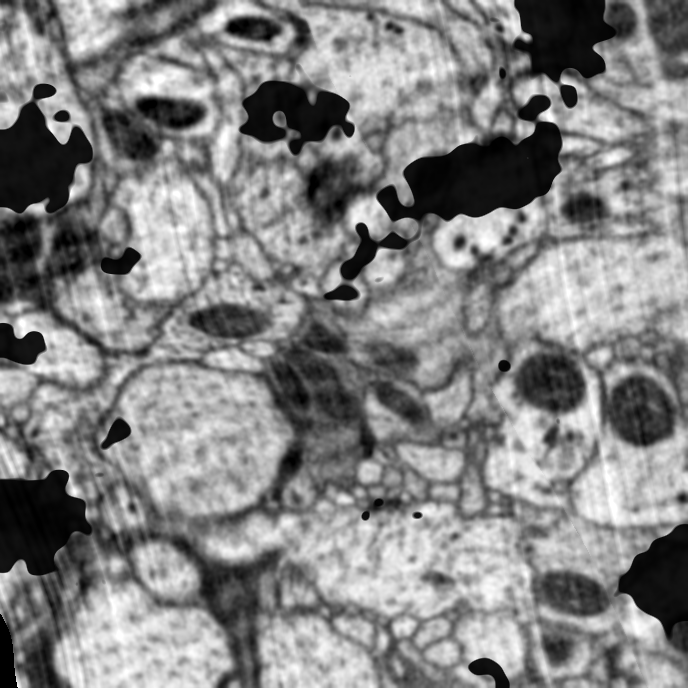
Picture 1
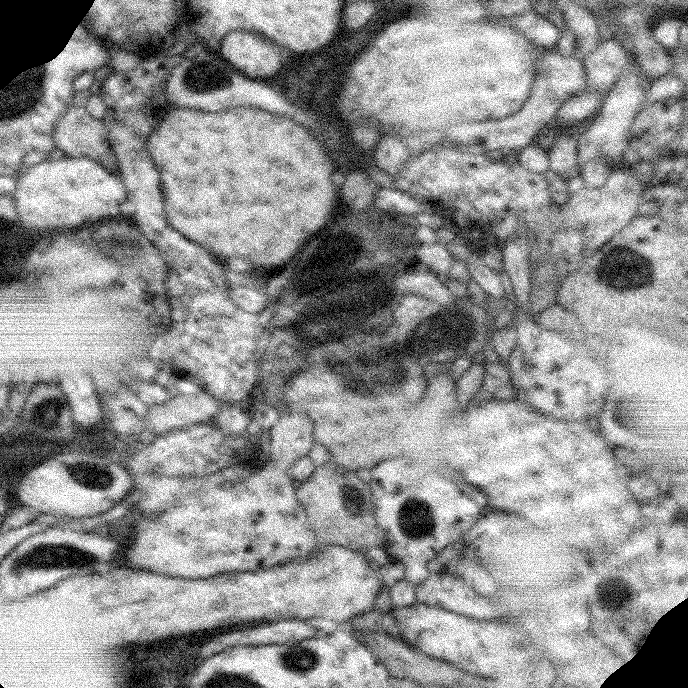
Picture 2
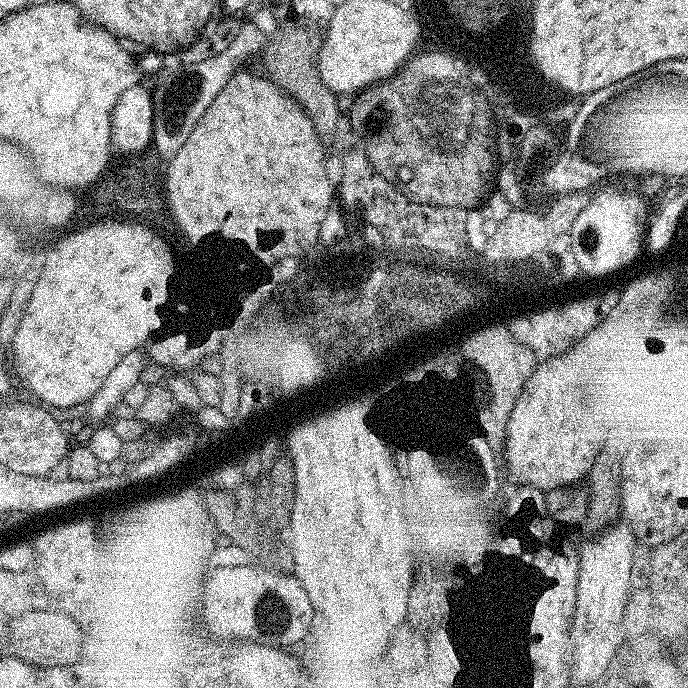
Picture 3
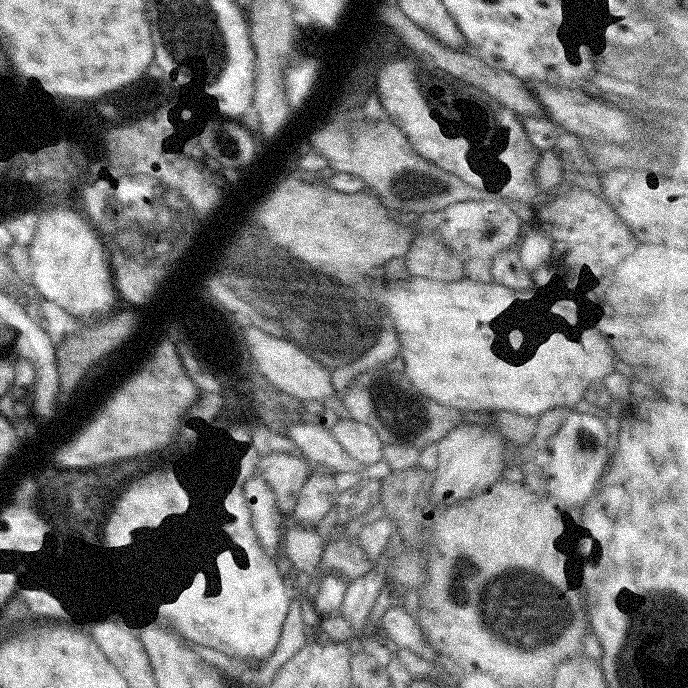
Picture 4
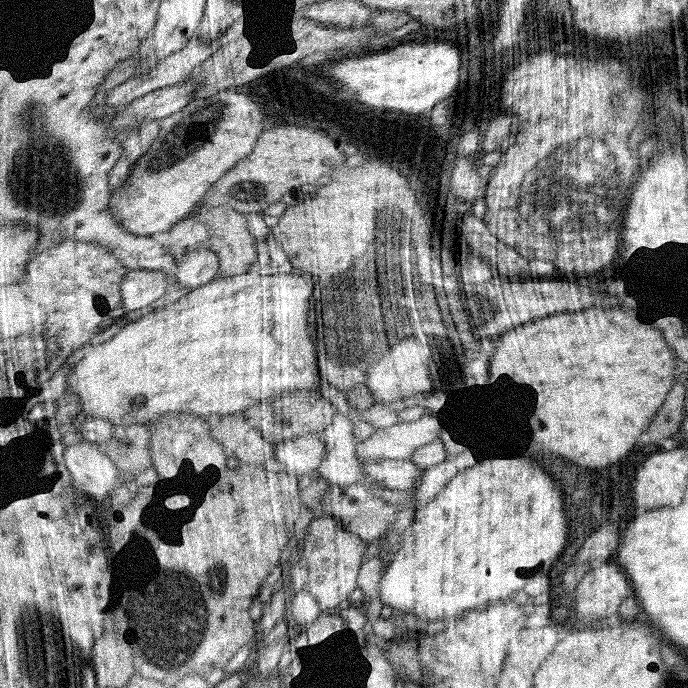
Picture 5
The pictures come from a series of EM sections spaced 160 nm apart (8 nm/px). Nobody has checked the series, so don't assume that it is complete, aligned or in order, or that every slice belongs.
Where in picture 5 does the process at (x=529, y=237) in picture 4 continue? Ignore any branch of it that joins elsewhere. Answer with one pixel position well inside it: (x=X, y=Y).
(x=142, y=289)

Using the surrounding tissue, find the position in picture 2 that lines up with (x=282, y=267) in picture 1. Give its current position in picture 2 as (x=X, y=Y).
(x=247, y=411)

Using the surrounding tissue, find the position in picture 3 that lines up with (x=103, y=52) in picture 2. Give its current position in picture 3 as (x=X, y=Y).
(x=208, y=2)

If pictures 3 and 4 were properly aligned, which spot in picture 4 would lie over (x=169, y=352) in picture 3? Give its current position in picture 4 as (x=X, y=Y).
(x=272, y=516)

